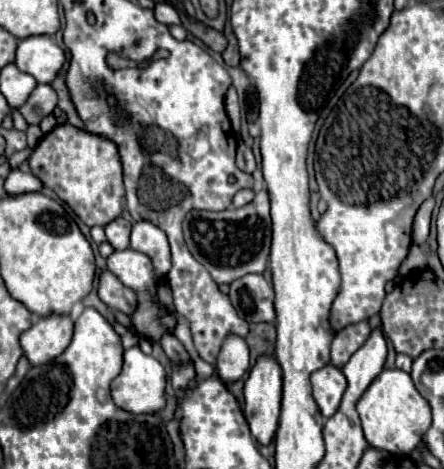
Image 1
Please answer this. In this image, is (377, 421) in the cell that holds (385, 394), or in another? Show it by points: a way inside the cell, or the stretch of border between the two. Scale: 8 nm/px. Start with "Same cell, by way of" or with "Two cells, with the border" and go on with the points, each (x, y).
Same cell, by way of (382, 402), (377, 408)

